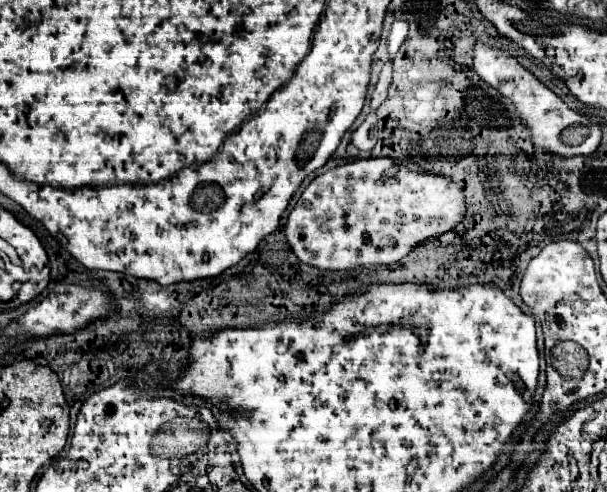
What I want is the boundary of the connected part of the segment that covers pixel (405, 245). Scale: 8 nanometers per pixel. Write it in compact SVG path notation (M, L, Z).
M368 158L318 174L290 212L284 234L296 258L318 270L372 268L396 264L412 250L412 246L452 230L464 214L466 204L462 190L450 180L434 174L412 172L406 166L392 164L388 158Z

